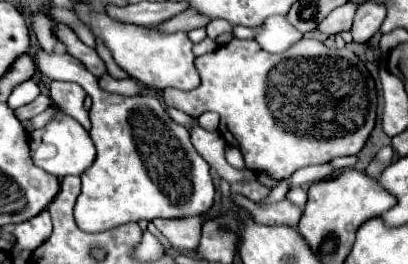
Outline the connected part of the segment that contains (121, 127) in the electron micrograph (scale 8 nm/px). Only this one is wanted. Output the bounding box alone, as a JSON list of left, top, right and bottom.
[35,48,215,232]

